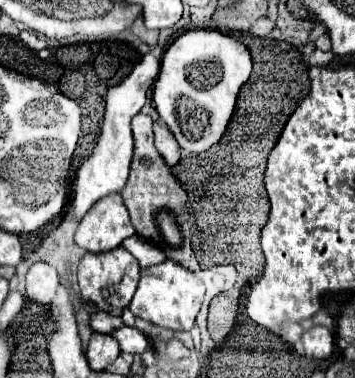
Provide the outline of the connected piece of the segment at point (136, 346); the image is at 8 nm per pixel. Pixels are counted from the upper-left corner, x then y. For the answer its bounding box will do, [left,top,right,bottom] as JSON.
[113,326,149,354]

